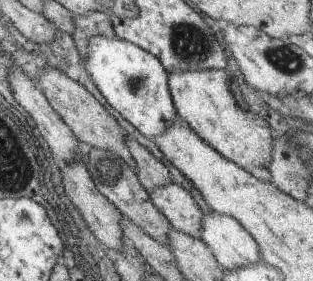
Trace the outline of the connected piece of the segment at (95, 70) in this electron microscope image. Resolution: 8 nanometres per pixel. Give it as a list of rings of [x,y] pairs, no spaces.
[[[116,36],[90,38],[87,52],[86,72],[92,79],[95,93],[100,93],[110,108],[145,137],[154,139],[170,131],[177,112],[169,91],[169,73],[158,58]]]

